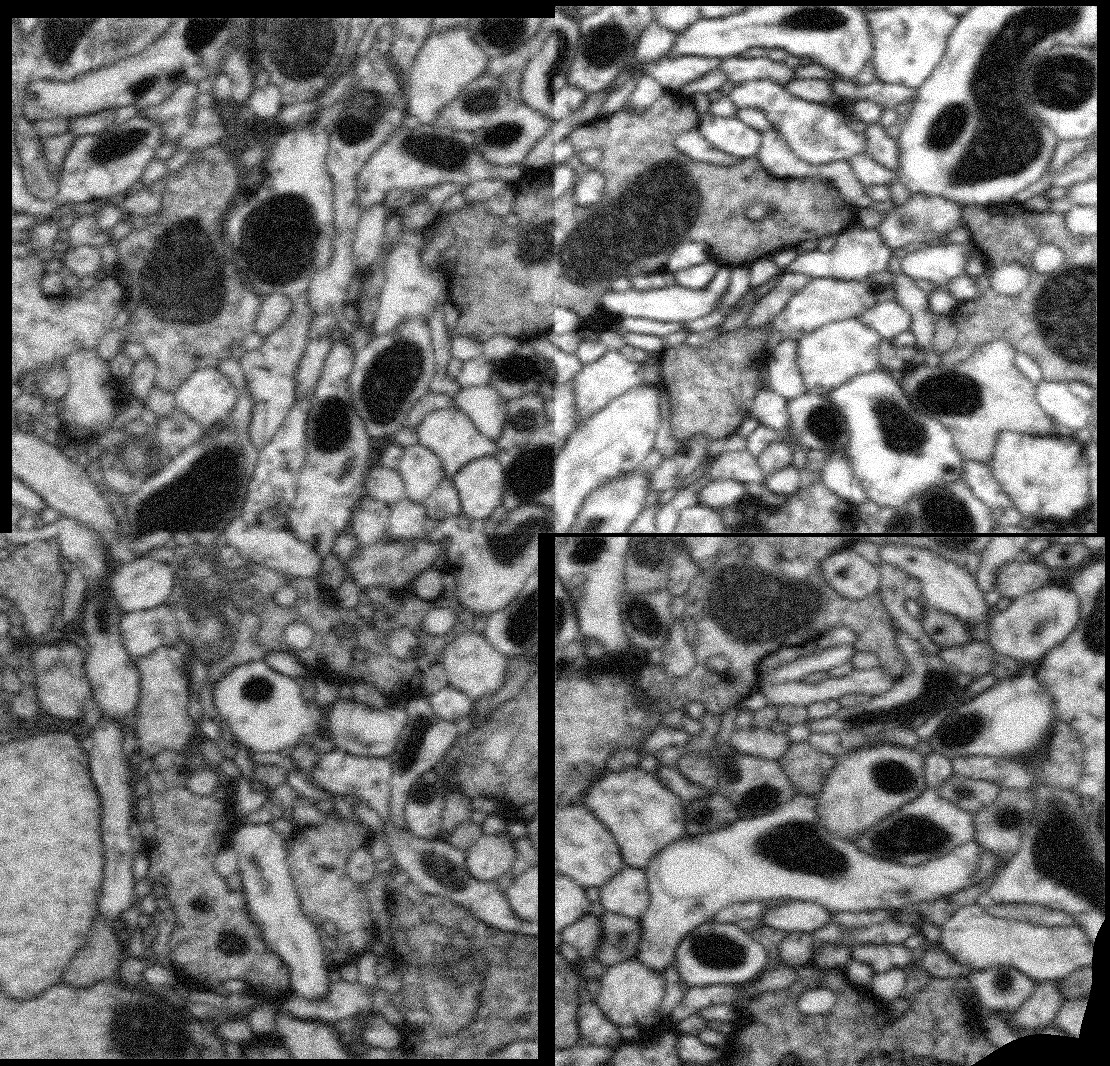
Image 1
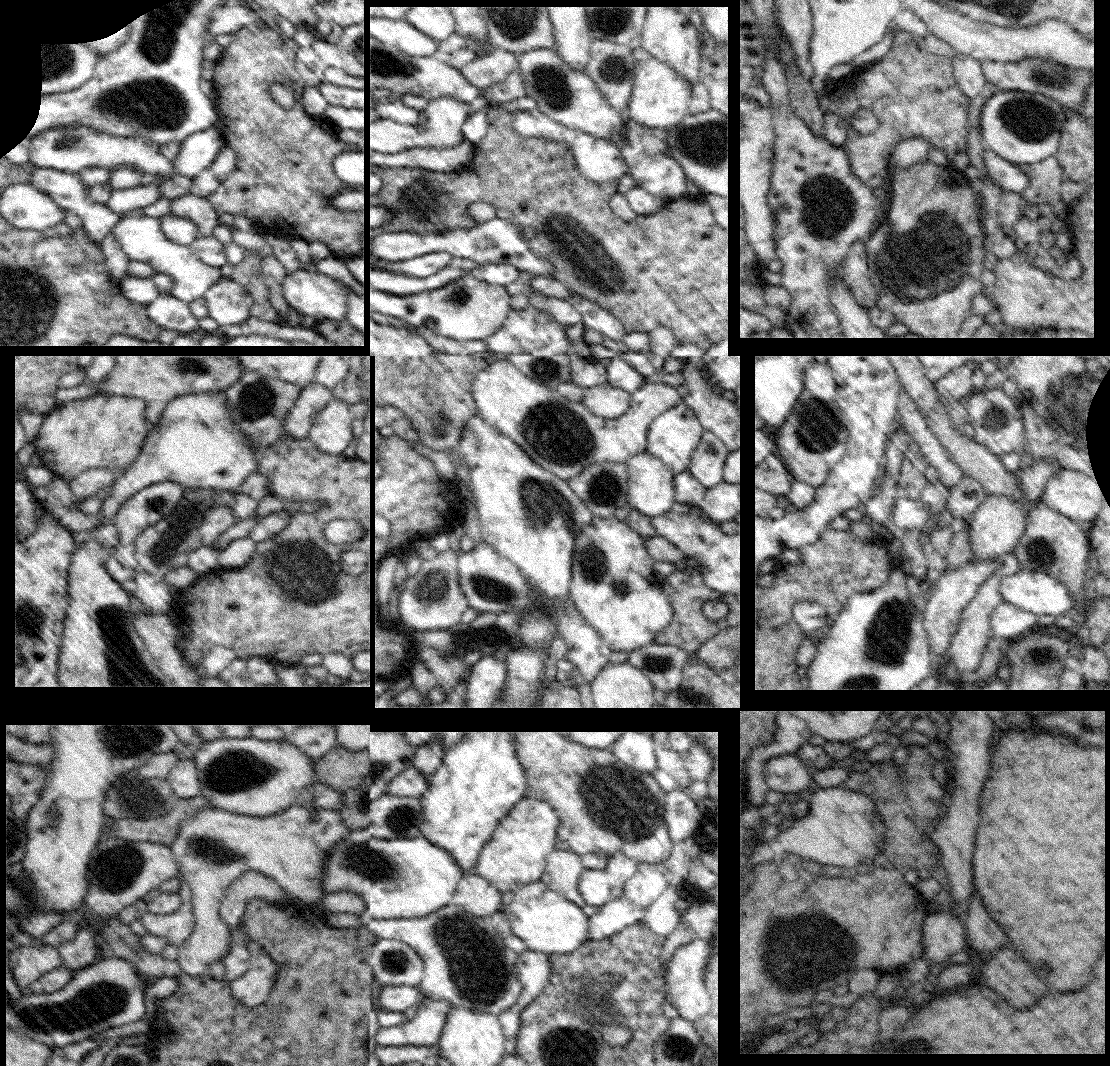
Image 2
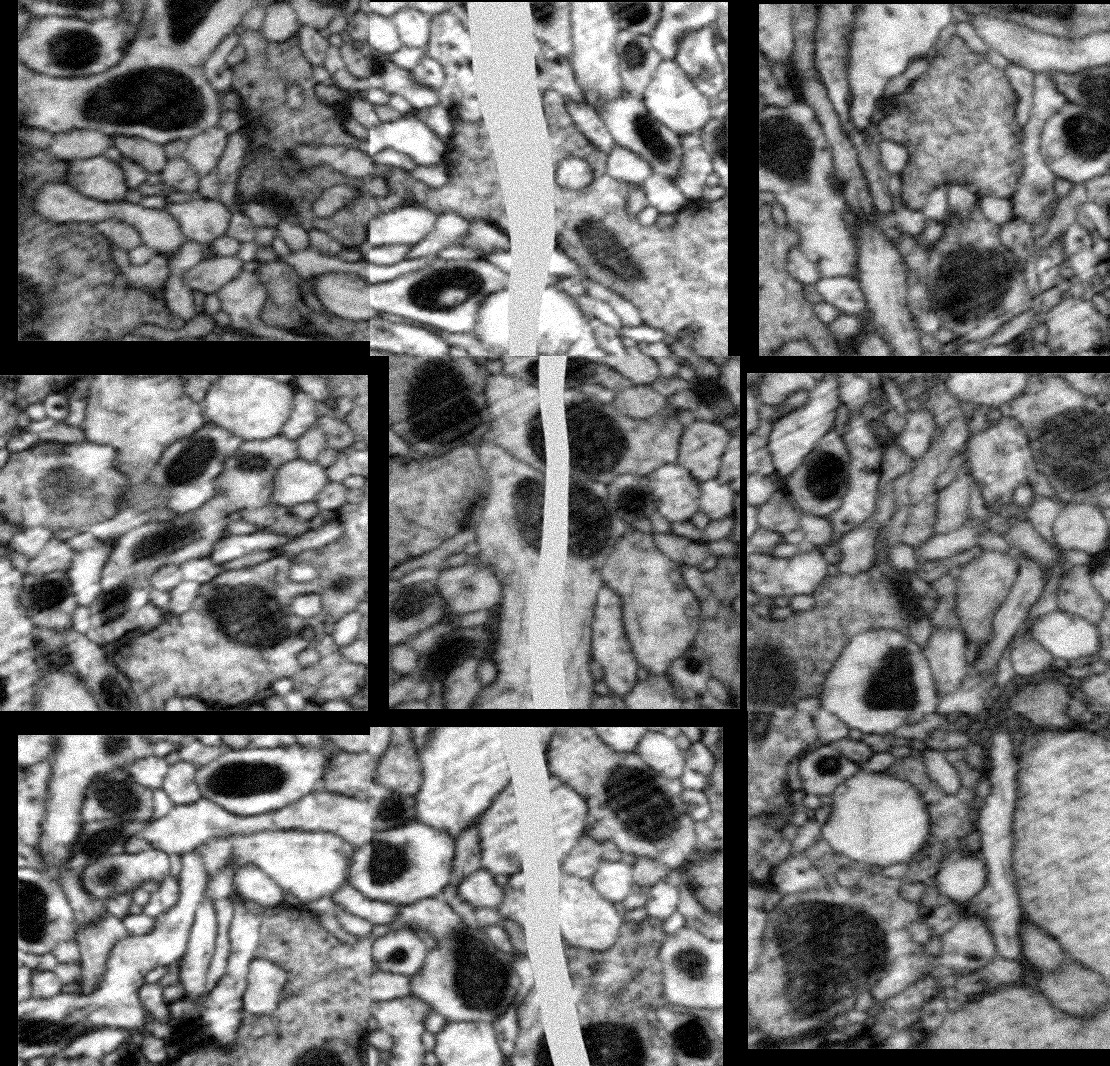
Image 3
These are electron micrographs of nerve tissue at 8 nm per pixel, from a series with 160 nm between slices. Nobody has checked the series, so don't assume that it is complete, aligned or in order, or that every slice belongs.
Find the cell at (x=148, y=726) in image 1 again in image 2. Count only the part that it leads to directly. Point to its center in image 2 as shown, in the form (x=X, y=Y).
(x=966, y=647)

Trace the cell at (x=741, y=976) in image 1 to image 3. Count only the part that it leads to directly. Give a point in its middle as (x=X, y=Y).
(x=403, y=952)

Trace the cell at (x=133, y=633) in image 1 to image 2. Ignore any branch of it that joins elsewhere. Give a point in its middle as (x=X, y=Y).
(x=1008, y=621)

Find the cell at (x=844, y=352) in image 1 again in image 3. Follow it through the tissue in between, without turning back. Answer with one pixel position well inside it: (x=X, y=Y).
(x=256, y=407)

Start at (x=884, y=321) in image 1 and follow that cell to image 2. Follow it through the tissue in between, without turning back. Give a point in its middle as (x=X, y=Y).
(x=230, y=303)

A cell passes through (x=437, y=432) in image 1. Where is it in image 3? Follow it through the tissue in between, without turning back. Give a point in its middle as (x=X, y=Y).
(x=703, y=444)

